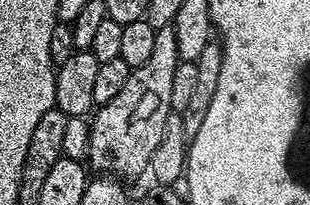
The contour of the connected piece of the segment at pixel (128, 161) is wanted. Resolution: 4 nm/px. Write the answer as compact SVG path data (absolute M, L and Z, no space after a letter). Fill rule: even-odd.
M174 28L156 29L155 34L157 40L149 63L133 69L121 95L109 99L107 105L98 106L90 118L91 138L86 164L92 170L95 168L96 174L116 179L139 177L142 173L144 176L151 164L153 151L157 151L157 143L161 143L165 119L169 119L173 111L173 71L177 71L180 60Z

